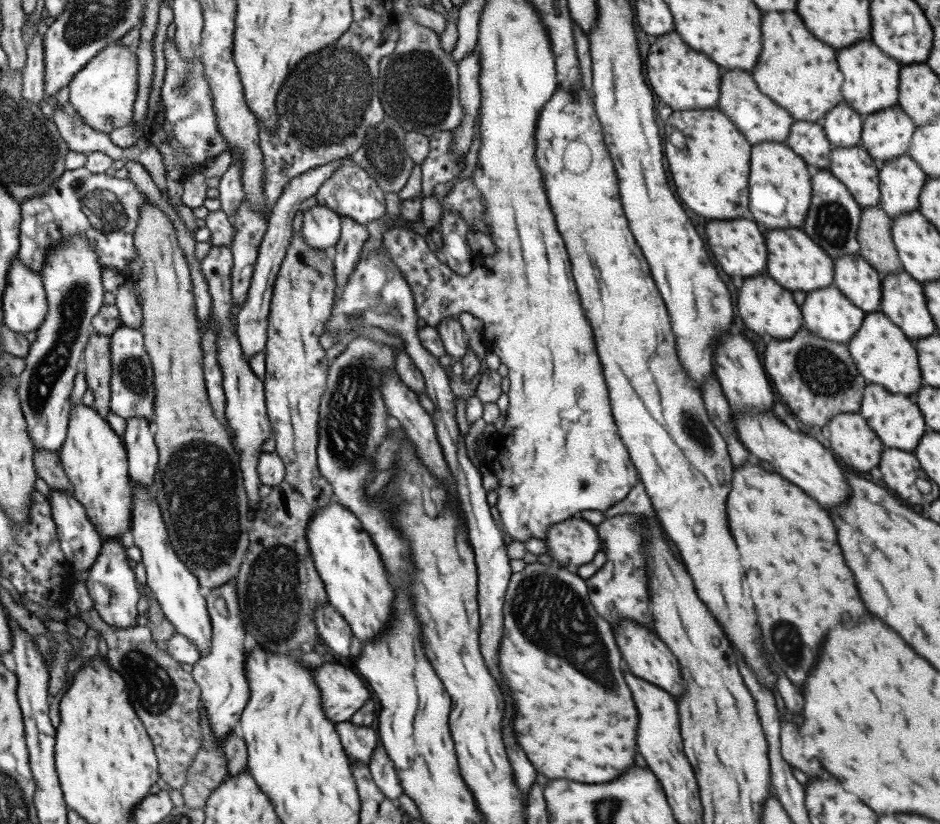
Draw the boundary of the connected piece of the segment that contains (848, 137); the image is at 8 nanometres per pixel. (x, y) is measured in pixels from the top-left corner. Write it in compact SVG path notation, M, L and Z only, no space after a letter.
M843 101L821 119L825 138L833 147L859 145L863 117Z

